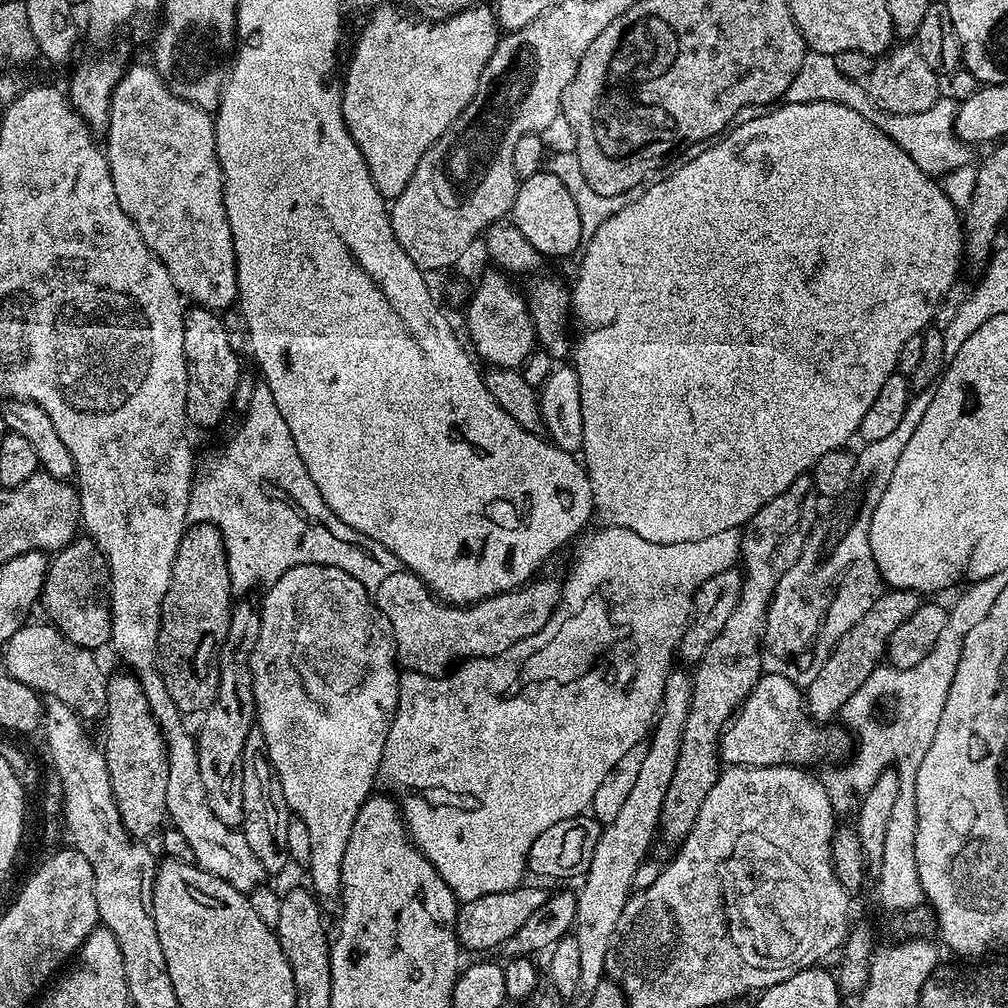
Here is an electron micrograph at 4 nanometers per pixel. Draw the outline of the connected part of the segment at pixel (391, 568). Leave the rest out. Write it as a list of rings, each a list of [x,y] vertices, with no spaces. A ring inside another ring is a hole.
[[[272,399],[252,400],[242,420],[245,420],[242,429],[227,444],[224,453],[209,462],[208,473],[193,483],[188,494],[188,524],[212,524],[222,534],[233,593],[248,592],[259,584],[271,586],[286,570],[303,564],[341,568],[369,590],[376,589],[385,577],[397,570],[396,556],[390,554],[386,546],[374,542],[374,538],[366,538],[366,534],[358,534],[358,530],[346,526],[346,522],[326,506],[322,494],[318,494],[318,486],[314,486],[314,478],[306,474],[290,426]]]

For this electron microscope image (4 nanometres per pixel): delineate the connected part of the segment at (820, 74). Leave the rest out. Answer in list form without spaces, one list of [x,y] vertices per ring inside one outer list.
[[[805,51],[802,66],[790,82],[782,97],[785,104],[805,104],[806,102],[834,102],[842,106],[850,106],[850,110],[858,110],[878,130],[882,130],[906,154],[910,154],[914,166],[933,178],[943,178],[950,170],[969,163],[969,145],[956,137],[956,109],[957,101],[951,98],[941,98],[934,102],[928,110],[920,114],[890,114],[886,110],[876,107],[868,98],[865,85],[858,80],[846,78],[839,73],[835,56],[827,56],[821,52]]]

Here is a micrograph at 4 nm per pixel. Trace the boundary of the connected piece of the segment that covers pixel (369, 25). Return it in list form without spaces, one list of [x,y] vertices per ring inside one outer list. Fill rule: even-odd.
[[[387,6],[371,9],[369,16],[372,17],[365,22],[364,29],[356,36],[356,45],[352,48],[352,57],[348,60],[348,73],[344,76],[344,84],[342,83],[340,93],[342,114],[346,126],[350,130],[350,138],[354,138],[358,150],[362,150],[362,158],[366,158],[366,166],[370,170],[370,178],[374,178],[374,186],[378,186],[378,190],[383,194],[384,199],[389,202],[395,200],[398,194],[402,194],[402,190],[406,190],[406,182],[410,182],[418,162],[422,162],[422,154],[426,154],[429,146],[443,132],[448,131],[455,124],[456,119],[462,114],[462,110],[466,110],[470,98],[474,98],[474,94],[478,90],[480,75],[486,66],[486,62],[490,62],[490,54],[494,54],[496,45],[502,39],[501,29],[496,23],[496,13],[491,7],[465,8],[463,12],[454,12],[440,18],[444,20],[419,20],[416,17],[419,15],[404,12],[399,12],[396,8],[387,8]]]

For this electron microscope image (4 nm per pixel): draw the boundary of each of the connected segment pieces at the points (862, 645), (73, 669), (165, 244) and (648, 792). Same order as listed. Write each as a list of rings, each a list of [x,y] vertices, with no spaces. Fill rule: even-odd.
[[[893,588],[891,590],[881,591],[880,597],[842,634],[838,646],[822,662],[822,670],[818,670],[818,675],[806,686],[806,711],[813,720],[817,722],[828,722],[824,720],[835,721],[840,715],[840,708],[854,693],[870,678],[872,672],[881,667],[880,659],[885,659],[888,651],[888,640],[898,630],[914,610],[918,610],[922,603],[921,593],[911,592],[905,588]]]
[[[26,622],[2,646],[5,673],[47,697],[66,702],[81,719],[90,720],[101,715],[104,712],[108,676],[98,664],[97,655],[91,649],[69,642],[51,623],[32,623]]]
[[[151,63],[136,64],[127,69],[124,77],[114,86],[114,94],[110,98],[110,110],[108,111],[108,148],[106,144],[106,155],[108,157],[108,169],[114,182],[114,194],[118,194],[118,206],[126,210],[126,214],[138,226],[138,234],[146,242],[148,249],[158,257],[162,266],[170,274],[174,286],[180,291],[181,297],[192,299],[193,305],[201,308],[221,310],[237,303],[240,291],[238,290],[238,270],[236,269],[236,255],[234,254],[234,238],[230,234],[230,222],[226,218],[226,206],[224,205],[224,179],[222,178],[222,166],[216,149],[216,126],[214,116],[207,108],[194,106],[188,100],[183,100],[171,92],[164,79],[157,74]]]
[[[669,671],[666,678],[664,697],[660,699],[660,710],[647,743],[648,753],[642,760],[642,771],[634,782],[634,790],[630,790],[618,818],[603,825],[598,850],[594,850],[590,870],[582,877],[584,885],[576,894],[574,934],[578,938],[579,951],[578,989],[584,994],[593,992],[601,980],[605,979],[608,957],[616,938],[618,918],[622,918],[622,910],[634,894],[634,873],[638,871],[641,862],[649,859],[652,839],[657,839],[658,836],[662,802],[666,798],[670,778],[674,778],[674,766],[678,762],[682,746],[682,730],[686,726],[692,701],[691,675],[687,671],[676,671]]]

